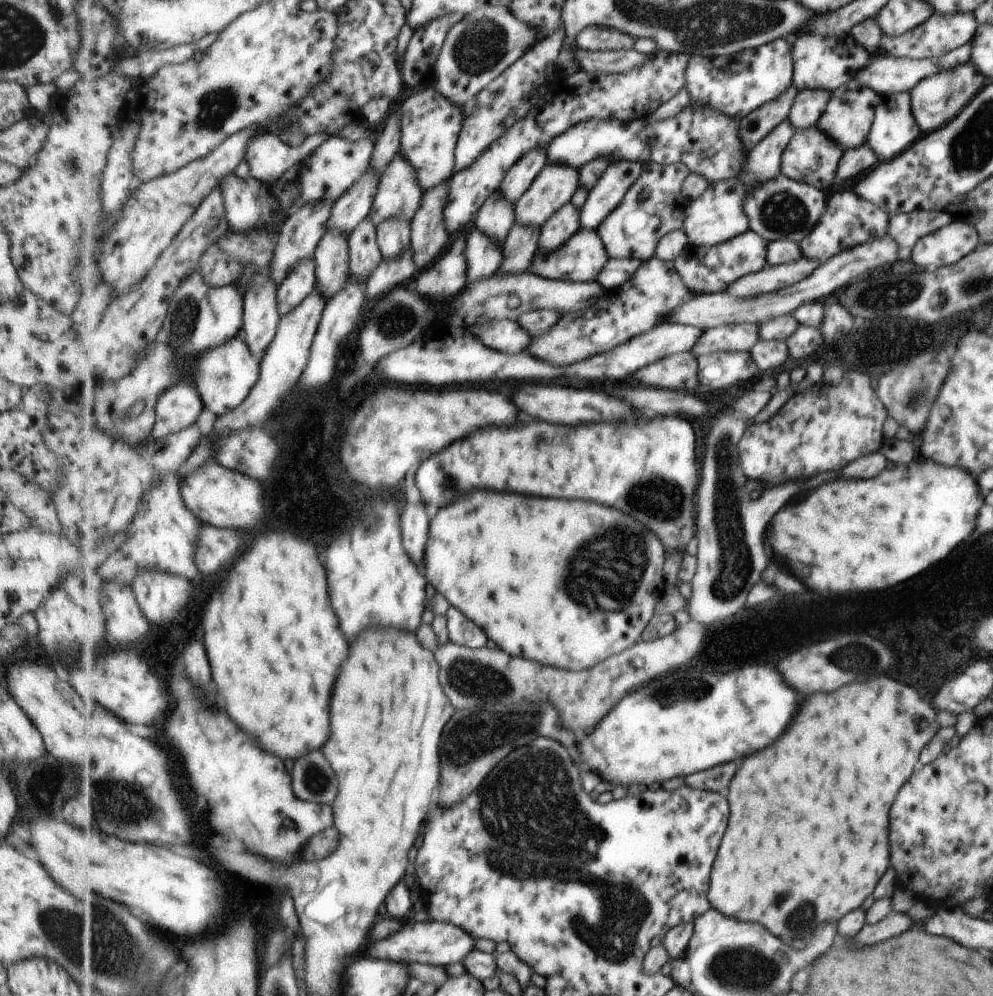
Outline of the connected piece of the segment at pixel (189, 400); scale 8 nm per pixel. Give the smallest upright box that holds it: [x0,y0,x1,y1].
[147,378,204,443]

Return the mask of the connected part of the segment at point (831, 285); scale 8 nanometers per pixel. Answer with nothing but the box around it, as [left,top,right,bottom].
[667,235,898,332]

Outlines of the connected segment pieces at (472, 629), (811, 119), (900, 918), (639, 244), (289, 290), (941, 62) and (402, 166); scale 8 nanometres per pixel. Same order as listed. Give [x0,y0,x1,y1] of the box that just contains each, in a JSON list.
[[448,608,489,648],[787,88,830,130],[855,911,915,944],[597,159,691,262],[278,257,317,316],[853,42,970,96],[369,150,423,228]]

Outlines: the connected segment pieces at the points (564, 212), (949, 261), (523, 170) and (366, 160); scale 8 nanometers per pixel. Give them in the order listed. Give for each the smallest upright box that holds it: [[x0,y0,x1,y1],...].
[[539,204,582,253],[910,220,977,269],[499,147,548,204],[296,137,376,208]]

